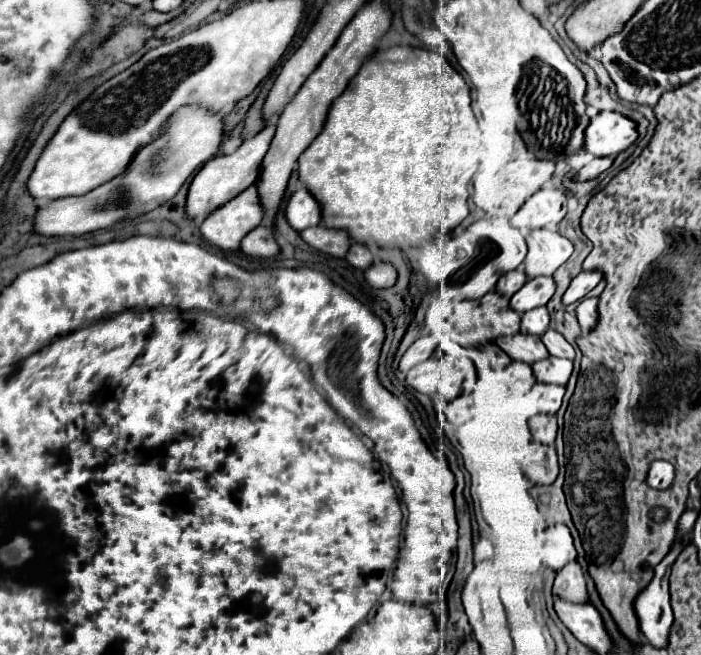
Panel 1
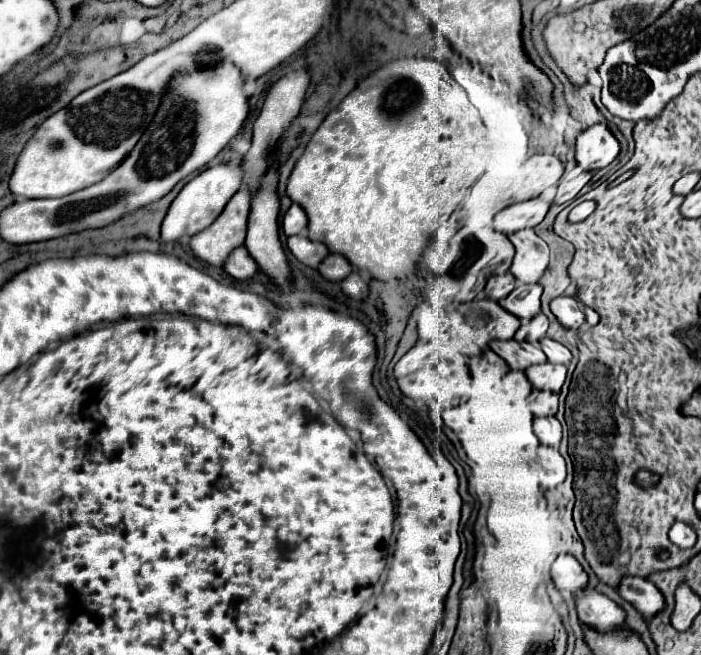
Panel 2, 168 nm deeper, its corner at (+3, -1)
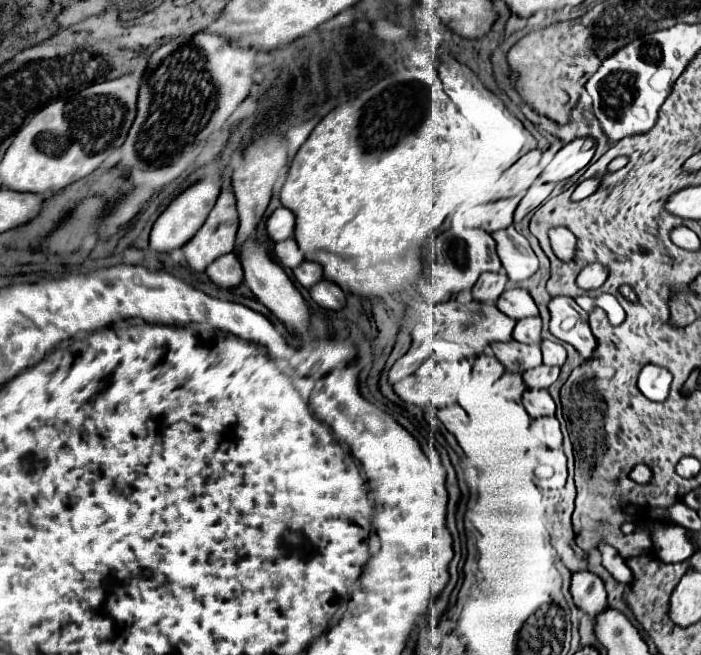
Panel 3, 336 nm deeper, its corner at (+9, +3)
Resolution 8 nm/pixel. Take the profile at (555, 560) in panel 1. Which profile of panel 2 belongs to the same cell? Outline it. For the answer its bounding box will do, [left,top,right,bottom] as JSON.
[550,554,588,596]

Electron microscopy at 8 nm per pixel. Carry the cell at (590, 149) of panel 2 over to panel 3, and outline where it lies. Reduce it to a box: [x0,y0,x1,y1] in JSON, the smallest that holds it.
[540,138,596,182]

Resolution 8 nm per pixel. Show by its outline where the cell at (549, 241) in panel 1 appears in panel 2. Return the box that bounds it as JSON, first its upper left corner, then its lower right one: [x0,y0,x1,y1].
[508,228,550,284]

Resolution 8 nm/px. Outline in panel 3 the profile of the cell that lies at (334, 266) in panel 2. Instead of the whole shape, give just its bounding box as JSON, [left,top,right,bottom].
[294,260,324,288]

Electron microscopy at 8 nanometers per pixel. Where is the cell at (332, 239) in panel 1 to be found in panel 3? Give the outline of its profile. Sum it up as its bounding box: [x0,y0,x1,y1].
[274,238,304,268]

